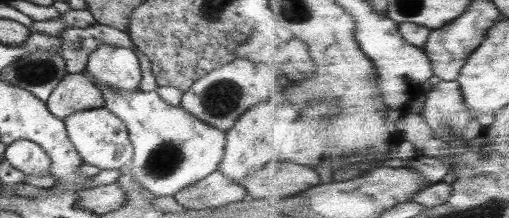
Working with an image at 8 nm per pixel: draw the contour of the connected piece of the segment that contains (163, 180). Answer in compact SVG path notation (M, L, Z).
M95 79L93 84L104 96L104 108L125 123L134 151L130 170L143 188L155 196L174 195L217 171L224 154L225 133L207 126L180 106L167 104L157 90L119 91L100 85Z

